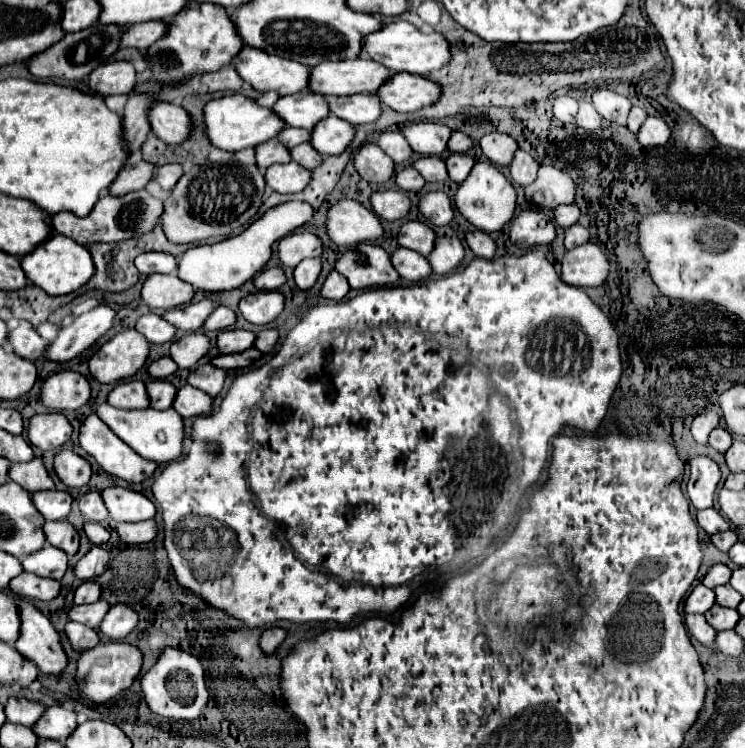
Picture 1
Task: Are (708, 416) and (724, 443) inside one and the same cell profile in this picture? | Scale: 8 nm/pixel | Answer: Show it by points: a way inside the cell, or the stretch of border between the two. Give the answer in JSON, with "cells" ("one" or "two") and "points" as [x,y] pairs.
{"cells":"two","points":[[708,444],[709,435],[713,432],[713,429],[716,429],[719,426]]}

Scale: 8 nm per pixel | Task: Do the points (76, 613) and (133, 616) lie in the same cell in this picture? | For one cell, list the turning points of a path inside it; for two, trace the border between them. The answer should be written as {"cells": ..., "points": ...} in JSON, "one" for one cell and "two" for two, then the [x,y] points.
{"cells":"two","points":[[98,630],[101,621],[109,612],[110,606],[112,606],[112,604]]}

